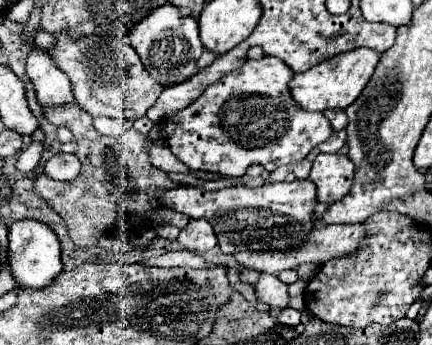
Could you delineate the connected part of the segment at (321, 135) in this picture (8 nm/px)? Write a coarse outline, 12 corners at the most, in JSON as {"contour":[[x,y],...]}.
{"contour":[[247,59],[165,119],[189,169],[305,159],[333,129],[293,71]]}

